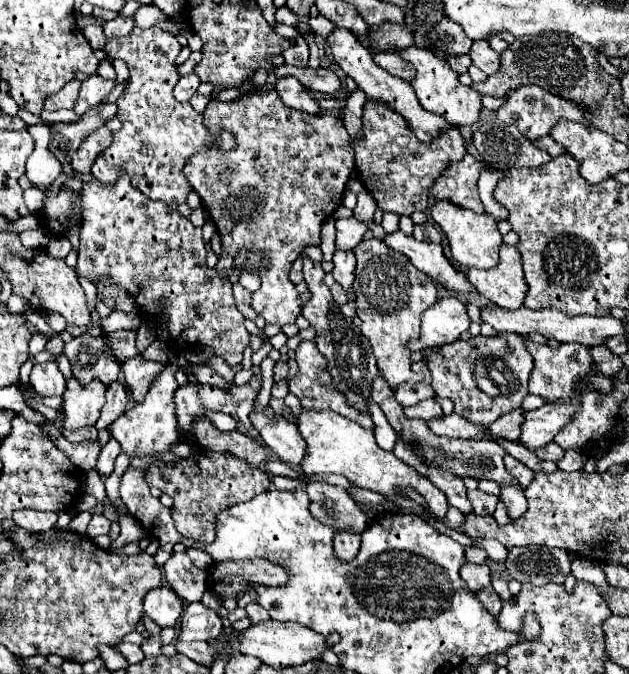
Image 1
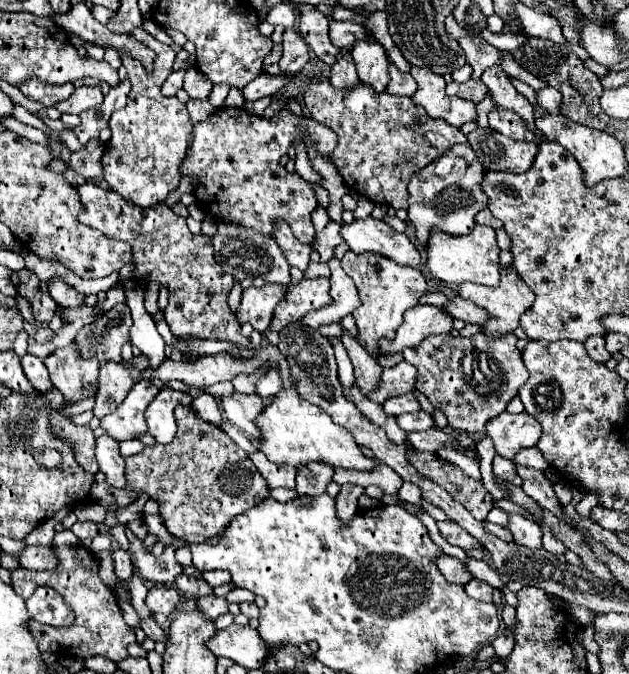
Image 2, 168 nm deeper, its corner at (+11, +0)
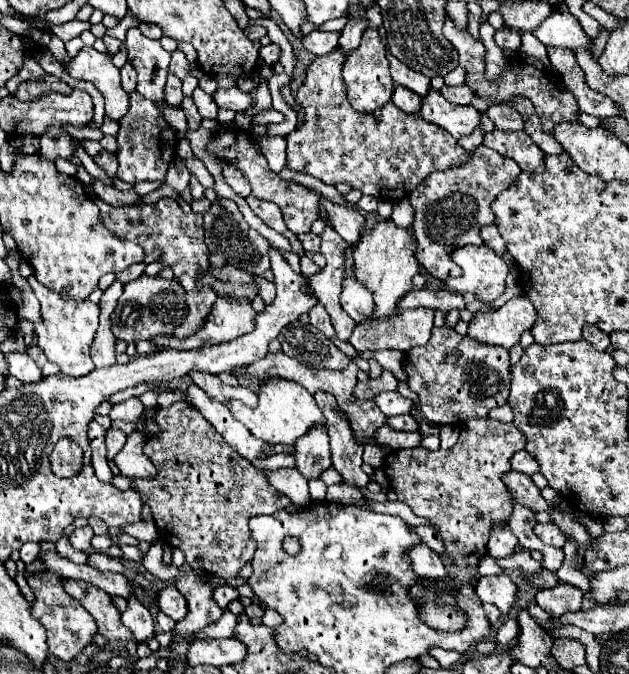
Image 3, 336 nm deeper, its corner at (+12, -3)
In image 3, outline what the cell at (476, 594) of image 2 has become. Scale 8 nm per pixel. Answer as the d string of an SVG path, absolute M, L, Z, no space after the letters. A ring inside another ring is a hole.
M506 574L480 578L476 584L476 596L480 598L480 602L494 604L502 616L506 616L514 608L516 592L518 592L516 584Z

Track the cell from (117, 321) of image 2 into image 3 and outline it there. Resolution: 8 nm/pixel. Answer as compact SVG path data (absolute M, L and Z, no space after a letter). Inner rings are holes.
M138 276L136 280L124 284L124 294L112 314L112 332L118 340L138 342L148 340L158 334L172 334L174 328L188 314L184 288L176 280L164 280L160 276Z

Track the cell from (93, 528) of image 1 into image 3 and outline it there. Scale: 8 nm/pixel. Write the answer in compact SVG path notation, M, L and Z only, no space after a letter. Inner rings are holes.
M82 526L82 528L76 528L72 534L70 534L70 544L74 548L80 548L82 552L90 552L90 540L92 540L94 532L90 526Z

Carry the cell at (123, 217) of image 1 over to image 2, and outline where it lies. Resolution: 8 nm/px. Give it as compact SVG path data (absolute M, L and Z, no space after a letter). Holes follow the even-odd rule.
M77 189L83 205L79 221L105 233L115 241L125 241L133 249L131 263L135 265L131 279L135 283L159 283L171 293L169 305L163 311L165 321L173 335L193 335L201 339L229 341L239 349L251 345L249 337L241 333L241 325L227 307L227 295L235 285L235 279L221 269L213 259L211 239L205 235L193 235L187 229L185 217L173 213L165 203L153 207L139 207L125 201L121 195L105 189Z

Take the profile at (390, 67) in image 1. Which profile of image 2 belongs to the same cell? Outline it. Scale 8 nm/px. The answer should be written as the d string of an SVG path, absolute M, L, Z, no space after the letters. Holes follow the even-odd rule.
M389 61L389 85L385 91L395 93L395 95L413 95L417 89L417 83L413 81L413 77L409 73L401 73L397 67L391 65Z

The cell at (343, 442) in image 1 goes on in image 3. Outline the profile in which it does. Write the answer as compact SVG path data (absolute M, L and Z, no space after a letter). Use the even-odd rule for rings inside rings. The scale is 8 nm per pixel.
M268 378L258 386L256 396L258 396L256 408L248 408L242 402L230 400L228 410L238 422L242 422L252 432L252 436L264 440L266 444L296 444L296 440L304 436L314 424L324 424L324 414L316 406L312 394L292 380Z

